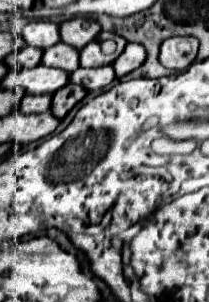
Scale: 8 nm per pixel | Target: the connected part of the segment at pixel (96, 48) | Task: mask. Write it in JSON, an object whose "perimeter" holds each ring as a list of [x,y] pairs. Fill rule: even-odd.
{"perimeter":[[[102,31],[94,41],[90,41],[84,49],[80,49],[80,67],[102,67],[102,65],[110,65],[124,51],[124,45],[126,45],[126,39],[122,39],[122,37],[114,35],[114,33],[104,33]],[[104,39],[116,41],[116,51],[114,53],[110,53],[110,55],[102,53],[100,43]]]}

